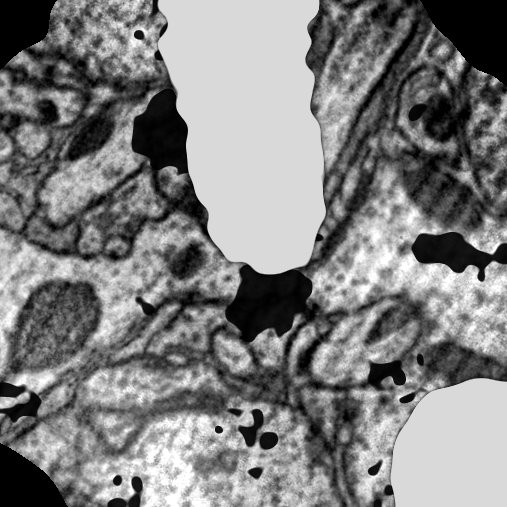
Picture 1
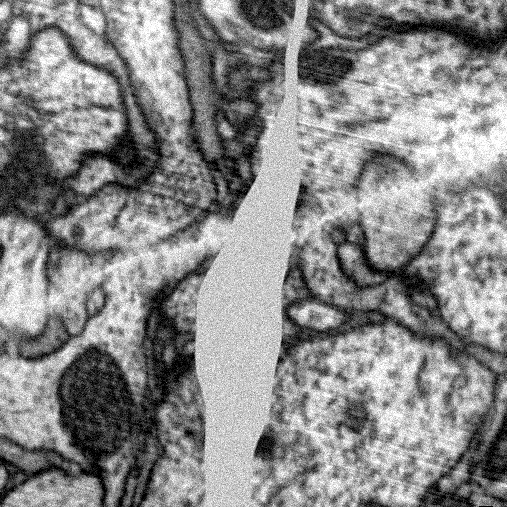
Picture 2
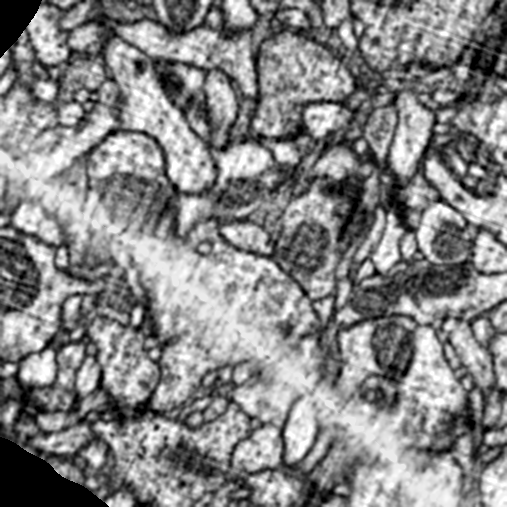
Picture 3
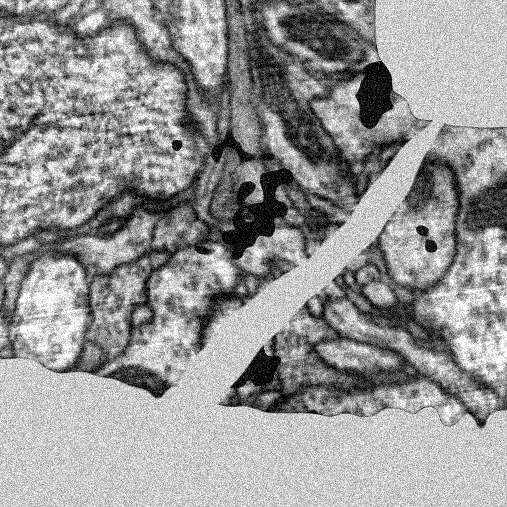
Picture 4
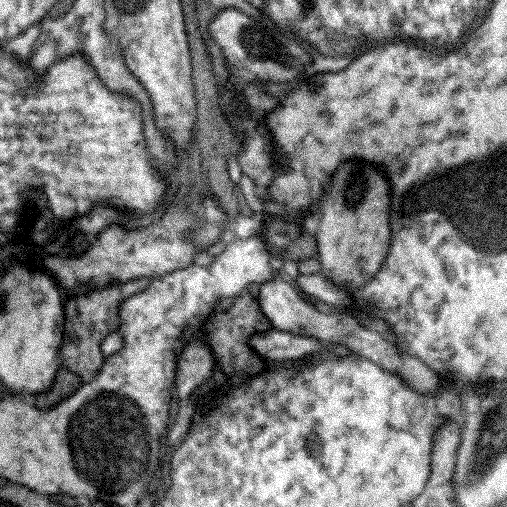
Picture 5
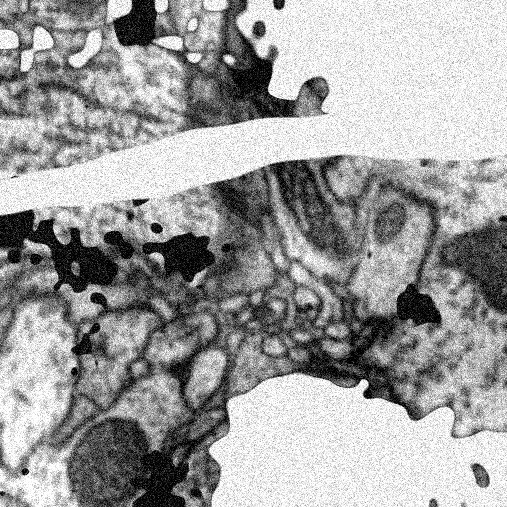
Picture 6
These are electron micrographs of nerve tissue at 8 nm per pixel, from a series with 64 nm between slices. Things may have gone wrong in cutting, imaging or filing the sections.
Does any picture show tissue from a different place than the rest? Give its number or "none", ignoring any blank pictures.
3

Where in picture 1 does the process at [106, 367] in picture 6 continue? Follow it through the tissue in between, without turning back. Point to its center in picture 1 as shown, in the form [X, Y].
[120, 216]

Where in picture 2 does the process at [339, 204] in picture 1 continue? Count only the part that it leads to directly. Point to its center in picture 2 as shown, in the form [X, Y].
[233, 147]

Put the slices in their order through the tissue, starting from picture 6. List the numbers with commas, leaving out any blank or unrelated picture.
6, 4, 5, 2, 1

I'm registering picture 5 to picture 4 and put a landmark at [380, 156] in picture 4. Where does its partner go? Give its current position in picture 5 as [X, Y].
[339, 165]

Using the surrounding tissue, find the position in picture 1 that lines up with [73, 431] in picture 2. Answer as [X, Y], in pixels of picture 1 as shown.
[18, 330]

